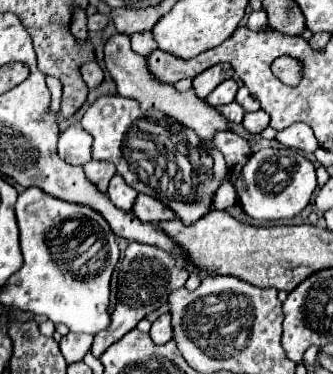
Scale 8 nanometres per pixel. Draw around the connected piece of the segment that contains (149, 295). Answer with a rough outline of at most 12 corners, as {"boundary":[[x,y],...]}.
{"boundary":[[129,243],[117,305],[95,335],[101,357],[183,287],[189,269],[159,247]]}

